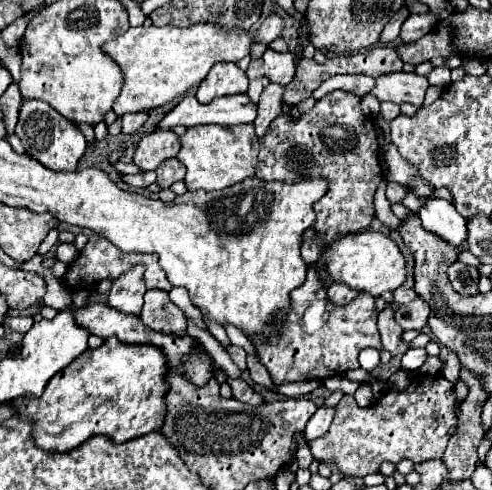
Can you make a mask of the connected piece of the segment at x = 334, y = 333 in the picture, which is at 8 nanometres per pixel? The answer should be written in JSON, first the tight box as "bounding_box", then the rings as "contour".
{"bounding_box":[247,264,381,384],"contour":[[[309,264],[307,266],[307,278],[303,286],[293,290],[290,294],[291,304],[286,309],[280,311],[273,323],[278,325],[277,332],[273,328],[268,328],[264,334],[269,336],[253,335],[247,336],[253,342],[259,362],[269,370],[269,376],[273,384],[283,384],[283,382],[297,382],[297,380],[325,380],[329,376],[339,376],[347,370],[359,368],[357,356],[363,348],[377,348],[381,350],[381,340],[379,340],[379,330],[377,330],[377,314],[375,314],[375,298],[367,292],[361,292],[355,300],[351,300],[349,306],[335,306],[327,298],[327,288],[323,280],[317,274],[317,266]]]}

